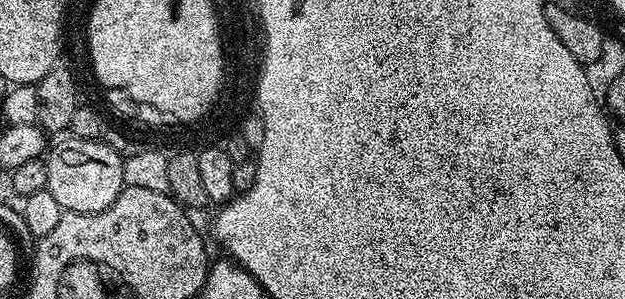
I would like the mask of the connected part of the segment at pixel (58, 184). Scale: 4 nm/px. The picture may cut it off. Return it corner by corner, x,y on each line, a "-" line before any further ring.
66,137
63,143
49,148
45,156
47,183
45,190
60,201
63,211
100,213
120,197
124,186
123,156
103,141

